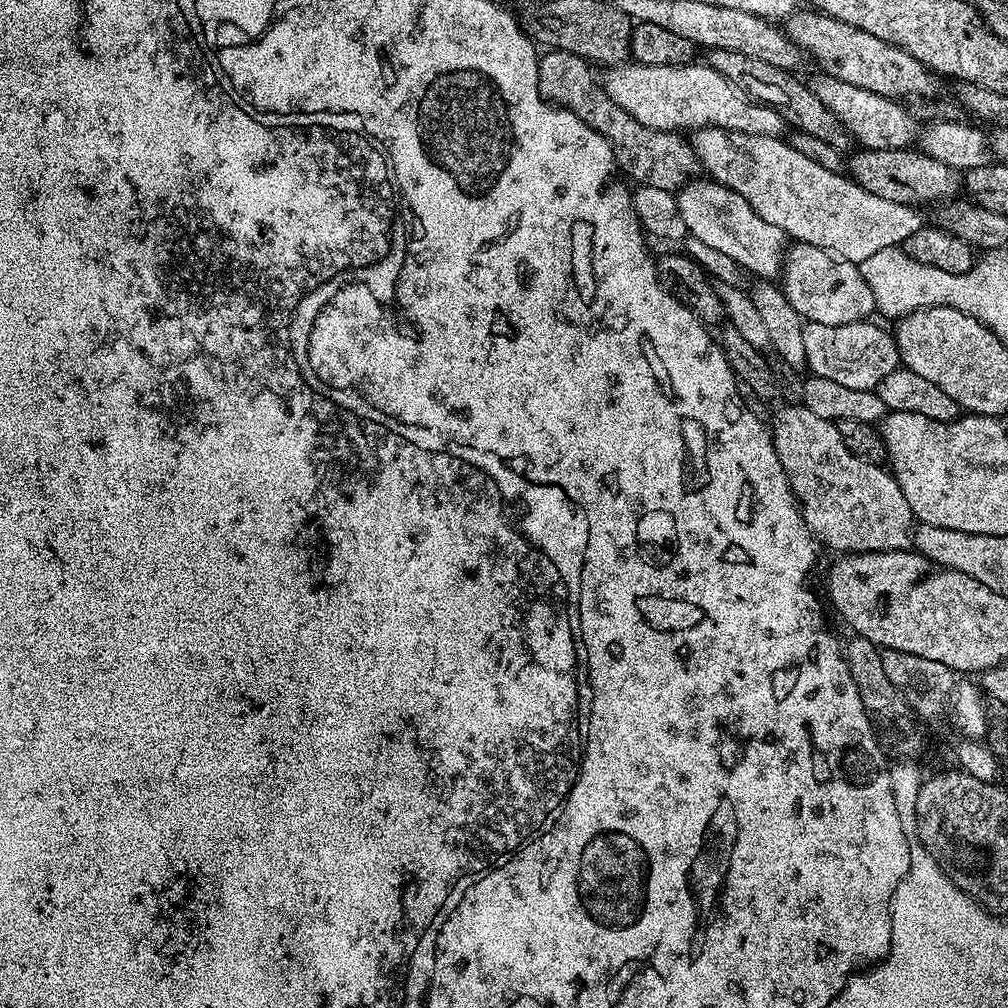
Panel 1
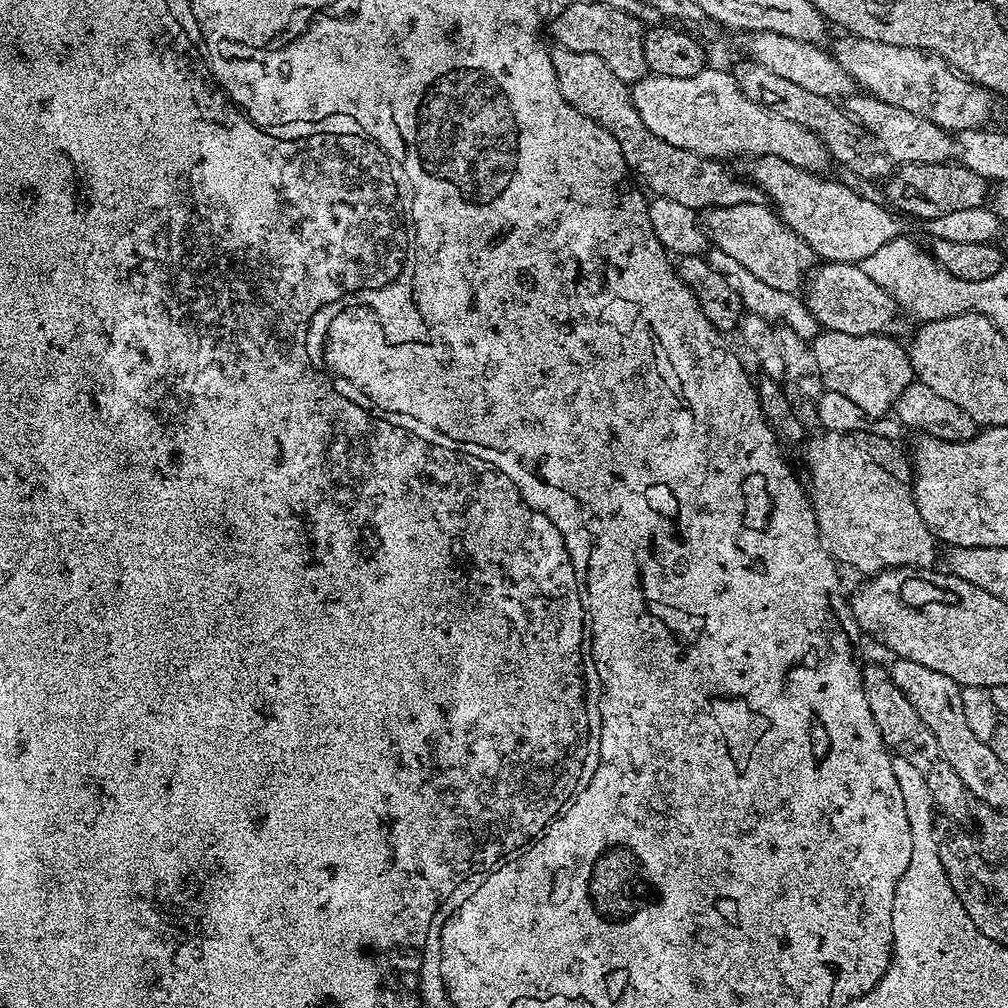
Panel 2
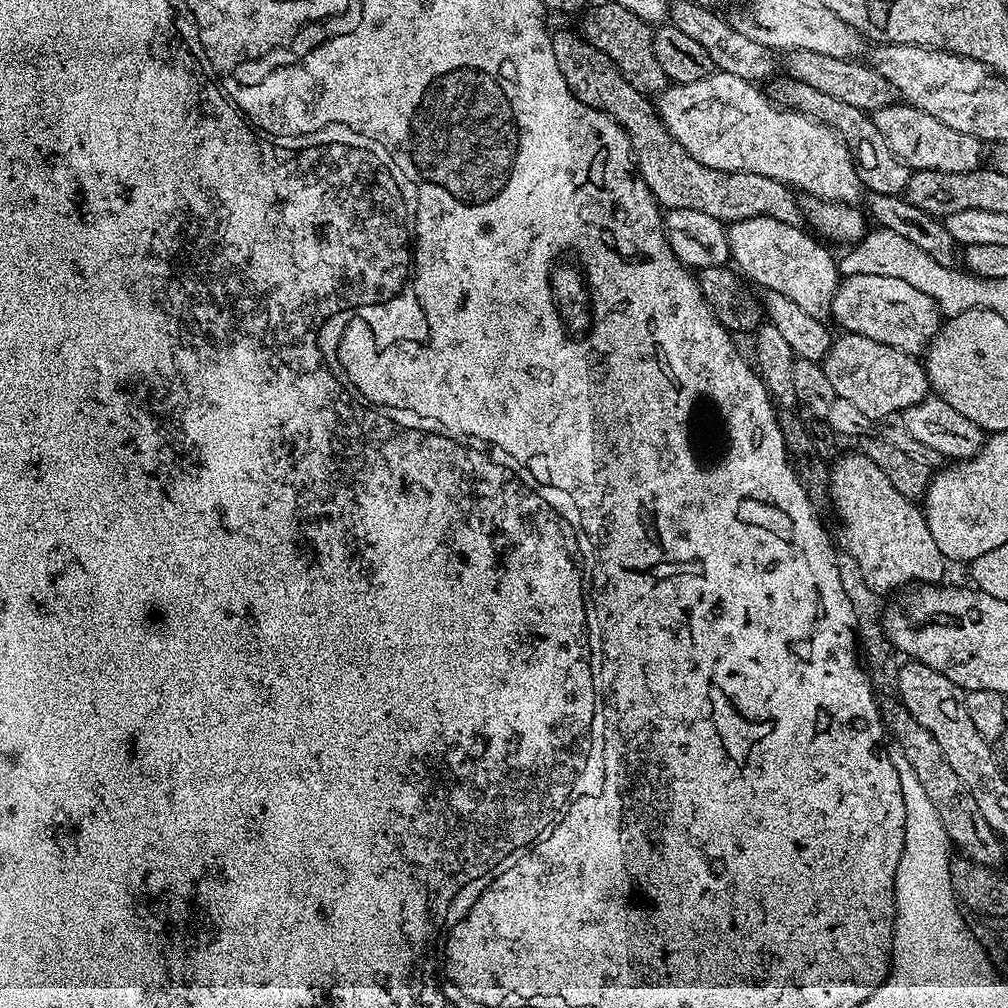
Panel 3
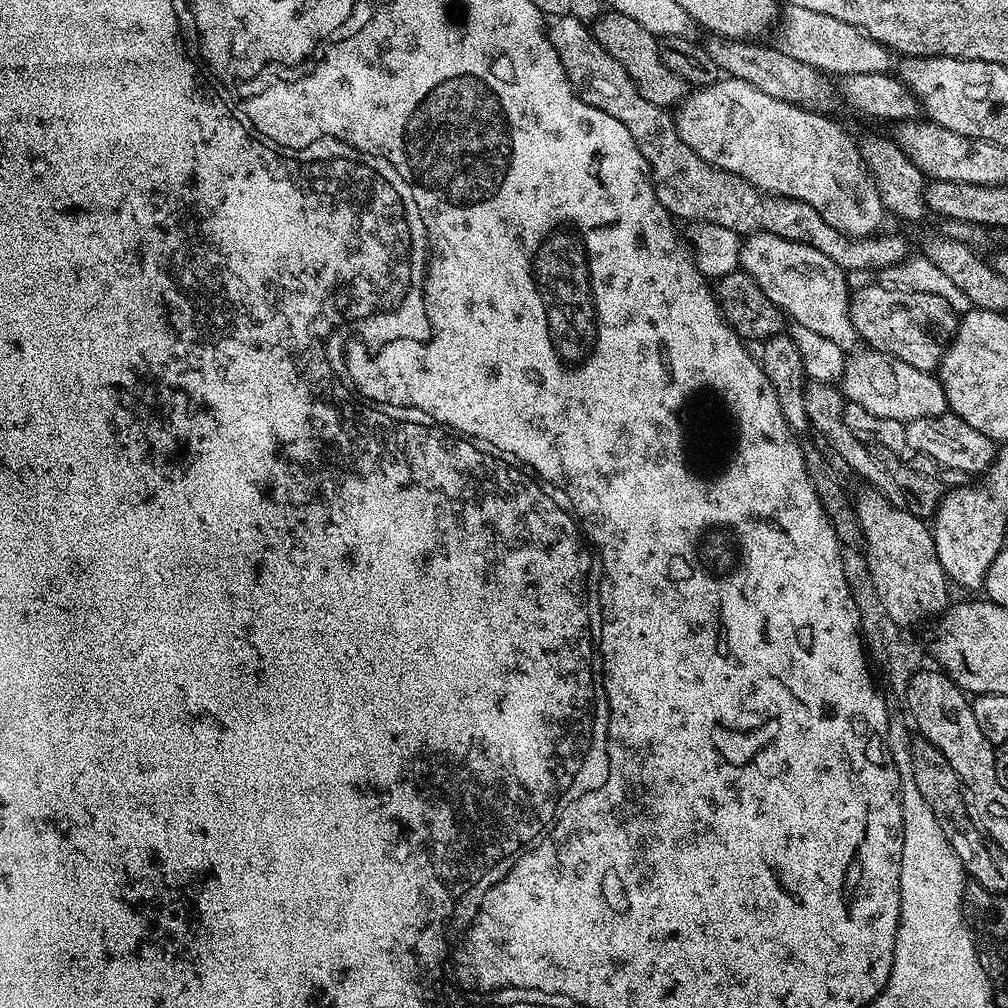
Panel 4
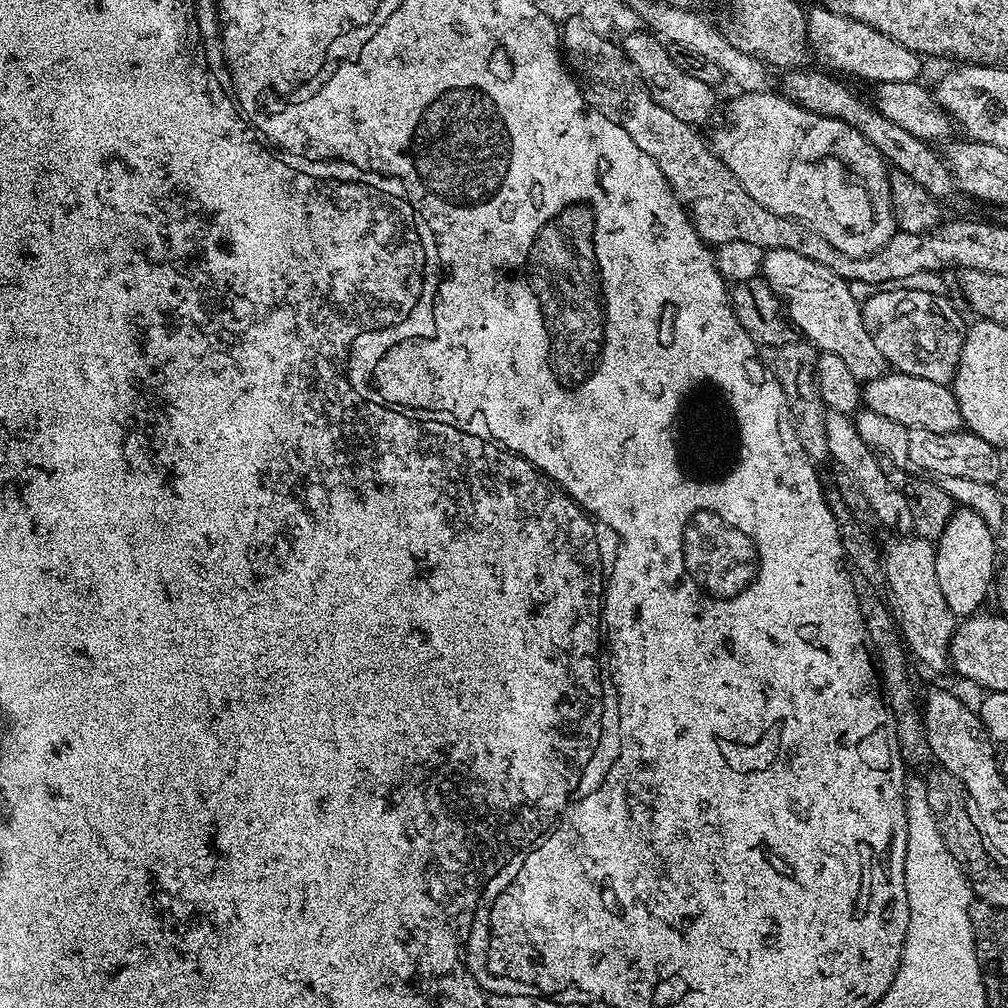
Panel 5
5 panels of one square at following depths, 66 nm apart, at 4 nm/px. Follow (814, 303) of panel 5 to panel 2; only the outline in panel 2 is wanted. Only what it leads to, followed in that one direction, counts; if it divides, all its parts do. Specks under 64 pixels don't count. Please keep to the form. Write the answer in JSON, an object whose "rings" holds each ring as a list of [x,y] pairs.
{"rings":[[[757,202],[709,207],[702,216],[703,227],[715,247],[730,254],[739,265],[746,266],[759,281],[766,282],[776,290],[795,293],[801,287],[806,273],[813,267],[814,253],[801,236],[784,225],[784,221],[771,207],[763,208],[762,205]]]}

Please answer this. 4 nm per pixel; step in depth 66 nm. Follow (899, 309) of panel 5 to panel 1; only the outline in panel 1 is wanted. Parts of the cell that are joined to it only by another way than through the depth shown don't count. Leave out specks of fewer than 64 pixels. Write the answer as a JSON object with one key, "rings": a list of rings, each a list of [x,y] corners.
{"rings":[[[793,243],[785,251],[782,289],[789,305],[810,324],[822,322],[822,326],[846,326],[868,320],[871,312],[877,311],[874,294],[866,278],[862,278],[859,267],[818,246]]]}

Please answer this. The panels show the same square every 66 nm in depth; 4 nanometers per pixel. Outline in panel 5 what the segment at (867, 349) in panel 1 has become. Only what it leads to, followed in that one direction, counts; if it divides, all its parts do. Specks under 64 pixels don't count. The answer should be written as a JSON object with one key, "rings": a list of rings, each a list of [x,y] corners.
{"rings":[[[895,370],[885,371],[884,375],[863,385],[862,400],[870,410],[891,418],[909,430],[921,428],[934,430],[936,434],[950,434],[965,427],[962,410],[958,410],[956,395],[953,394],[951,387],[930,382],[927,378],[914,378],[910,374],[902,374]]]}

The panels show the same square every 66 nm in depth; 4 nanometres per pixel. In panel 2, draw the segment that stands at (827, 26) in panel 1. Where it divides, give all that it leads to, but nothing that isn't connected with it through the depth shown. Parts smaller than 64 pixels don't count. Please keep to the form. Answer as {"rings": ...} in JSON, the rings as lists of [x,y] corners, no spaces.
{"rings":[[[851,34],[841,37],[841,40],[830,44],[830,51],[838,66],[850,74],[853,85],[860,87],[861,84],[867,95],[890,102],[890,106],[902,106],[902,110],[910,110],[910,114],[918,114],[953,133],[983,128],[989,123],[987,120],[994,112],[994,100],[989,89],[960,75],[941,56],[920,48],[874,42]]]}

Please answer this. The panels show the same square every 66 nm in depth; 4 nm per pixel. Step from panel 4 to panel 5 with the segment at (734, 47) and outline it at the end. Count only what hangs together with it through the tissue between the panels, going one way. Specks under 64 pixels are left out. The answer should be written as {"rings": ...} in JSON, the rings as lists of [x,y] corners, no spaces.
{"rings":[[[788,70],[781,75],[784,76],[781,80],[779,77],[778,84],[784,87],[781,88],[783,95],[787,96],[789,100],[806,110],[838,118],[842,122],[854,126],[854,130],[858,130],[858,134],[862,134],[866,138],[866,142],[873,144],[889,165],[895,166],[897,171],[914,178],[918,182],[918,186],[922,186],[931,196],[935,196],[937,201],[944,202],[944,199],[952,191],[954,193],[957,191],[957,183],[948,169],[947,159],[941,153],[939,156],[932,149],[935,147],[929,141],[914,138],[914,134],[902,130],[902,126],[898,126],[898,122],[890,122],[890,118],[883,116],[867,99],[864,101],[855,96],[840,81],[827,76],[827,74],[830,75],[827,71],[824,71],[825,73],[804,71]]]}

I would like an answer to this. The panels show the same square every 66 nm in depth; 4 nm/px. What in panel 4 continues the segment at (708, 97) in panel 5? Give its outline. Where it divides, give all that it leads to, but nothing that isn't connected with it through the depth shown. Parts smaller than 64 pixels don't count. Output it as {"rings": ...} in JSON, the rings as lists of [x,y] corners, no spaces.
{"rings":[[[605,11],[603,14],[591,21],[590,31],[593,38],[618,62],[622,62],[622,70],[630,74],[630,78],[639,88],[642,98],[646,102],[654,102],[654,106],[665,110],[672,110],[679,105],[686,95],[686,85],[666,62],[662,62],[660,53],[660,40],[650,34],[650,30],[645,30],[643,26],[638,26],[634,18],[626,18],[626,14],[621,12]]]}

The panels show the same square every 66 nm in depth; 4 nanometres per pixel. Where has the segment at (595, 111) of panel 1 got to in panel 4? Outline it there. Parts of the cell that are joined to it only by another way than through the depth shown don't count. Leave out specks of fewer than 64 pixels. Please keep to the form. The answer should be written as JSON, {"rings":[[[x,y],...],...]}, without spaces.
{"rings":[[[573,16],[555,17],[548,24],[548,37],[566,70],[568,80],[572,83],[572,89],[590,106],[610,114],[610,118],[618,118],[618,122],[622,122],[622,126],[630,130],[630,138],[634,138],[642,158],[648,163],[648,171],[656,186],[658,200],[677,221],[724,226],[726,230],[741,234],[769,232],[782,238],[801,240],[803,244],[814,246],[814,250],[822,250],[822,254],[830,257],[848,274],[864,272],[867,268],[893,268],[895,264],[908,259],[910,249],[900,236],[843,236],[810,206],[797,200],[761,194],[747,180],[723,172],[721,168],[715,168],[698,158],[698,154],[694,154],[694,150],[690,150],[690,146],[682,142],[673,113],[642,98],[630,74],[622,70],[622,62],[618,62],[614,54],[607,52],[593,38],[585,21]]]}

